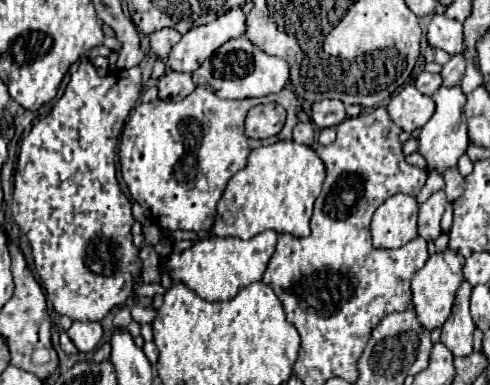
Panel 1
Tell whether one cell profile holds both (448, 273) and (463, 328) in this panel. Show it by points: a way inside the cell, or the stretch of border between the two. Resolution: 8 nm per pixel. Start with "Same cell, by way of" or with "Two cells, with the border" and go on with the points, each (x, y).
Two cells, with the border (442, 329), (443, 324), (451, 315), (457, 292), (464, 281)

